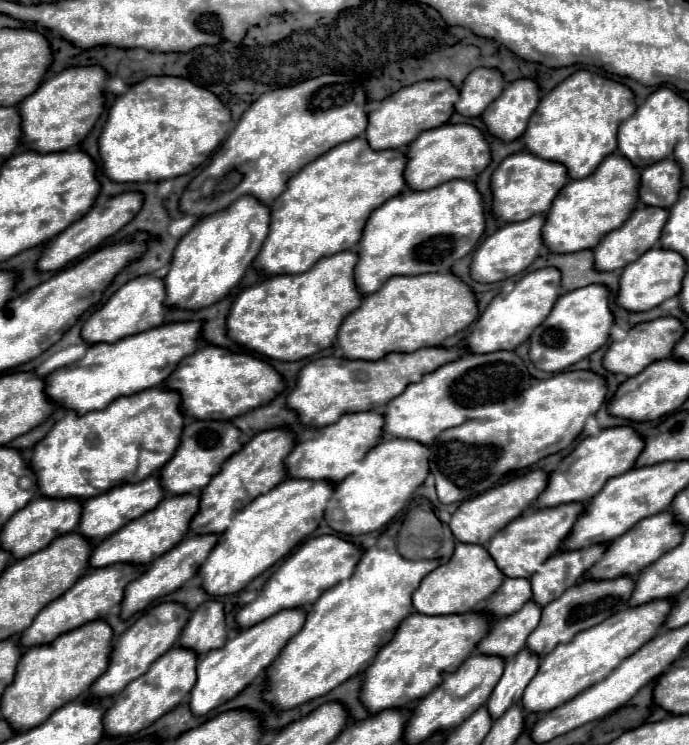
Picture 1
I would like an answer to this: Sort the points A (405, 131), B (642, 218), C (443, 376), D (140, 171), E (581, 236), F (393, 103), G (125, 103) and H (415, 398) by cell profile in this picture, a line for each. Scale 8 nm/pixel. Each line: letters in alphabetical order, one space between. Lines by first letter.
A F
B
C H
D G
E

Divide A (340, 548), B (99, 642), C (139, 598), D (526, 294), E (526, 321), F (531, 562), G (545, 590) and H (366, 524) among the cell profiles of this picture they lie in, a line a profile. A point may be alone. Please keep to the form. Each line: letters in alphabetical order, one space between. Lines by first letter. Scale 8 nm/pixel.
A
B
C
D E
F
G
H

